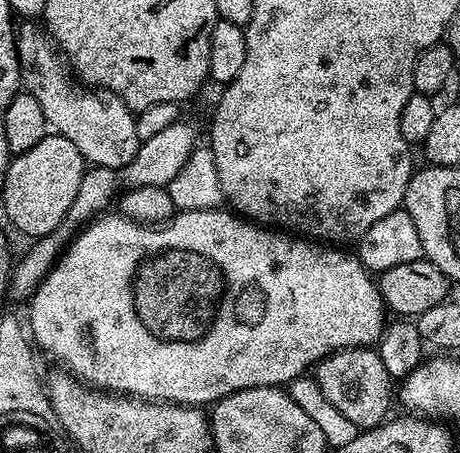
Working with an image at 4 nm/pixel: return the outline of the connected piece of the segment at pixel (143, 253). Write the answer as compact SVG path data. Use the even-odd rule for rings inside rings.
M221 208L178 211L172 220L156 226L136 224L120 214L102 214L90 220L69 241L52 271L45 276L28 301L27 328L32 343L40 351L42 348L47 355L65 362L66 369L94 387L162 404L212 406L218 400L227 398L227 394L235 394L239 390L259 386L288 386L306 375L324 356L344 348L367 348L380 341L387 323L387 309L381 291L377 289L377 280L352 251L341 252L345 250L284 230L274 230L240 214L225 211Z

